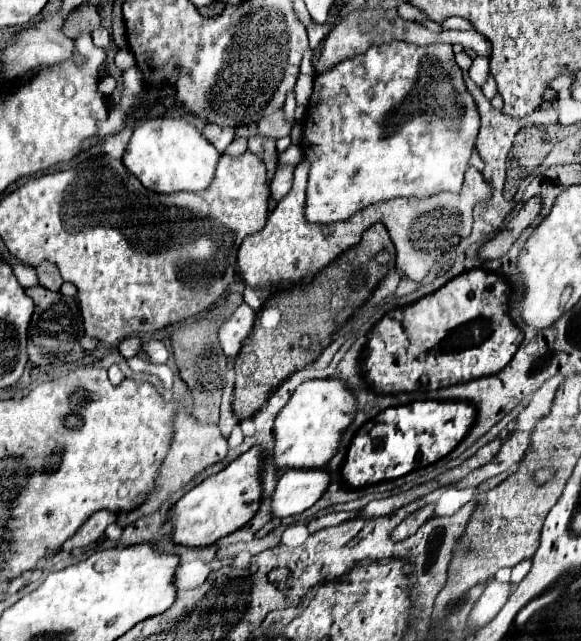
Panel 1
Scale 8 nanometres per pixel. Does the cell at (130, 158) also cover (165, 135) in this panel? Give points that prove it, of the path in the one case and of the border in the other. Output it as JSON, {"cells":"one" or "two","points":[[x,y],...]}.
{"cells":"one","points":[[149,143]]}

